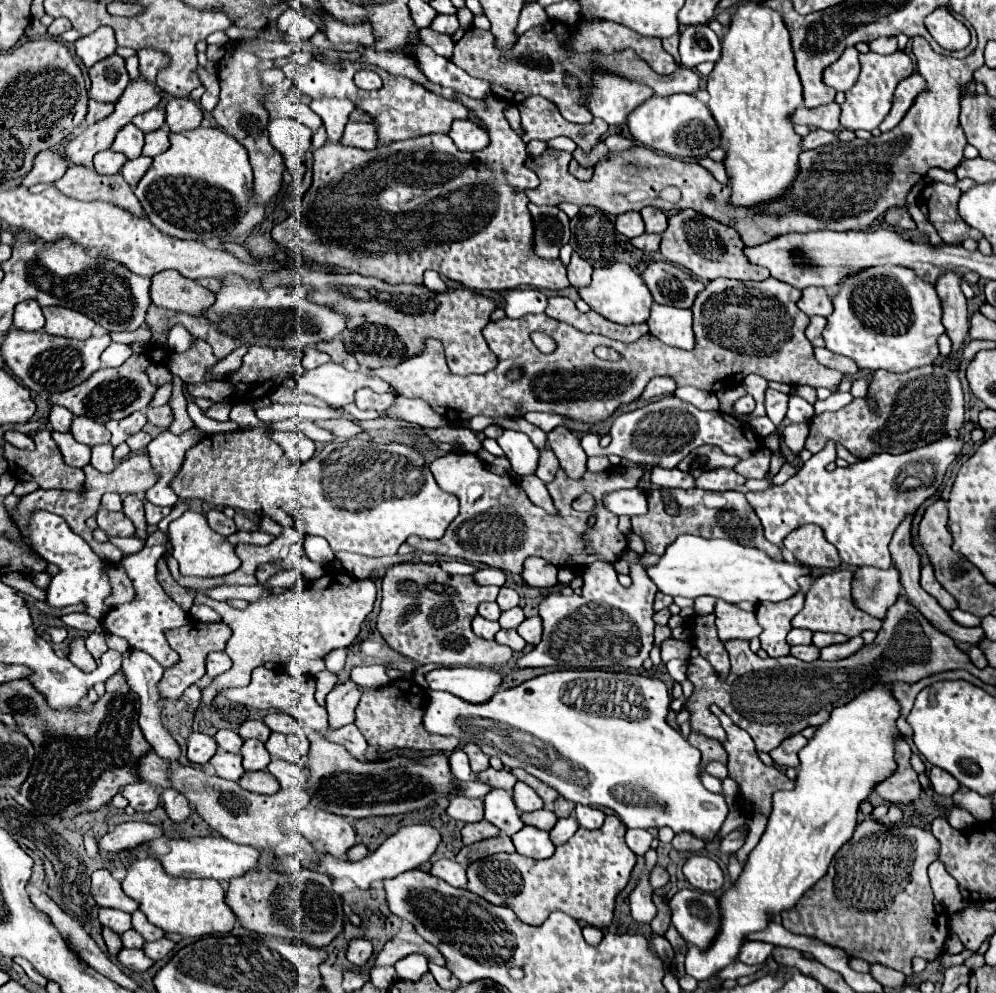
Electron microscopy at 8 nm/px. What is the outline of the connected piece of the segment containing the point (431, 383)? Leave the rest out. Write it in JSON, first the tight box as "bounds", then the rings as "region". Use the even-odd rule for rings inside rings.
{"bounds":[371,278,845,424],"region":[[[717,278],[711,280],[701,294],[697,294],[695,304],[691,308],[693,312],[693,330],[695,330],[695,348],[691,352],[685,352],[680,348],[667,346],[659,342],[655,336],[647,334],[641,336],[633,344],[617,342],[599,334],[583,334],[575,330],[573,326],[553,320],[545,314],[531,314],[517,320],[503,318],[497,322],[489,322],[487,328],[483,328],[483,336],[489,344],[489,348],[497,354],[499,364],[495,370],[481,374],[481,376],[457,376],[451,374],[445,364],[445,352],[443,344],[439,340],[427,340],[425,352],[419,352],[419,356],[411,356],[411,360],[405,360],[403,364],[391,366],[391,368],[379,368],[371,370],[371,376],[379,376],[385,382],[389,382],[401,396],[407,398],[421,398],[425,400],[437,414],[441,414],[449,424],[463,422],[473,416],[507,416],[507,418],[519,418],[527,412],[549,412],[567,416],[575,422],[583,424],[597,424],[607,420],[619,406],[629,404],[637,400],[643,394],[643,388],[649,384],[655,376],[671,376],[675,378],[677,386],[695,386],[699,390],[717,392],[725,384],[741,384],[741,380],[747,374],[759,374],[765,380],[783,382],[789,386],[813,386],[813,388],[827,388],[831,392],[837,392],[839,382],[845,378],[843,372],[829,370],[821,366],[815,360],[813,346],[805,336],[805,328],[809,324],[807,314],[803,314],[797,308],[797,300],[801,298],[801,290],[793,288],[791,284],[779,282],[775,278],[767,278],[763,282],[741,282],[741,280],[729,280],[729,278]],[[531,332],[545,332],[557,342],[557,350],[551,354],[543,354],[535,348],[531,342]],[[605,344],[621,354],[621,360],[609,362],[601,360],[593,354],[593,348]],[[511,368],[521,368],[523,376],[517,380],[509,380],[507,372]]]}

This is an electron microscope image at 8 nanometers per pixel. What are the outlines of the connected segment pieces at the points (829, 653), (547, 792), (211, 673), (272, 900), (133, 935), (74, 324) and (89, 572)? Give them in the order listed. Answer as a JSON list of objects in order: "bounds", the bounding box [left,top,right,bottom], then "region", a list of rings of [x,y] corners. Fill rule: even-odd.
[{"bounds":[821,636,863,660],"region":[[[855,636],[843,644],[833,644],[833,646],[827,646],[821,650],[821,660],[841,660],[841,658],[847,658],[851,654],[855,654],[861,646],[863,646],[863,638],[861,636]]]},{"bounds":[513,770,559,810],"region":[[[513,770],[513,774],[521,780],[521,782],[525,782],[525,784],[529,784],[541,798],[543,798],[543,802],[545,802],[545,808],[547,810],[553,810],[553,802],[555,802],[555,798],[559,796],[551,786],[547,786],[547,784],[543,784],[541,780],[537,780],[535,776],[531,776],[529,772],[525,772],[525,770]]]},{"bounds":[207,652,231,678],"region":[[[211,652],[207,656],[207,676],[215,678],[231,668],[231,658],[225,652]]]},{"bounds":[225,866,343,948],"region":[[[261,866],[259,872],[249,872],[231,880],[225,902],[247,930],[259,934],[291,938],[309,946],[325,948],[343,932],[341,898],[333,892],[331,878],[311,870],[281,876],[269,872],[267,866]]]},{"bounds":[121,930,145,948],"region":[[[135,930],[121,934],[121,940],[123,940],[125,948],[143,948],[143,944],[145,944],[143,936],[139,936],[139,932],[135,932]]]},{"bounds":[43,306,95,340],"region":[[[47,306],[43,308],[43,314],[47,320],[43,330],[51,336],[87,340],[95,326],[95,322],[89,316],[71,308],[63,308],[63,306]]]},{"bounds":[27,510,111,618],"region":[[[39,510],[31,516],[31,524],[27,528],[27,538],[33,544],[33,548],[41,554],[41,558],[59,566],[59,574],[53,576],[53,582],[47,588],[47,602],[55,608],[85,602],[87,614],[91,614],[95,618],[103,618],[109,610],[103,604],[103,600],[111,594],[111,586],[105,576],[107,564],[93,552],[93,548],[79,534],[75,534],[61,516],[43,512],[43,510]]]}]

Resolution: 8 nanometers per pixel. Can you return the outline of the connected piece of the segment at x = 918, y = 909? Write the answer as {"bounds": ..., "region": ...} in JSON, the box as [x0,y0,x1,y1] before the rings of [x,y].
{"bounds":[781,820,949,976],"region":[[[863,820],[857,824],[851,840],[839,848],[827,876],[787,912],[781,912],[783,926],[793,934],[807,934],[819,938],[835,948],[845,950],[853,958],[863,958],[869,964],[883,964],[911,976],[911,958],[923,956],[927,962],[937,960],[945,950],[945,936],[949,936],[949,914],[935,900],[929,886],[927,868],[939,858],[939,842],[929,830],[901,824],[887,826],[877,820]]]}

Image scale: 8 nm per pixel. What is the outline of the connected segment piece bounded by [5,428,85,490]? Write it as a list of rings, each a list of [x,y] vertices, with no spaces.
[[[45,428],[33,436],[35,450],[21,450],[15,446],[5,444],[5,460],[9,462],[9,474],[17,480],[35,480],[41,488],[57,488],[57,490],[79,490],[83,488],[85,474],[81,468],[71,468],[63,462],[63,456],[57,448],[57,444],[51,438],[51,430]]]

